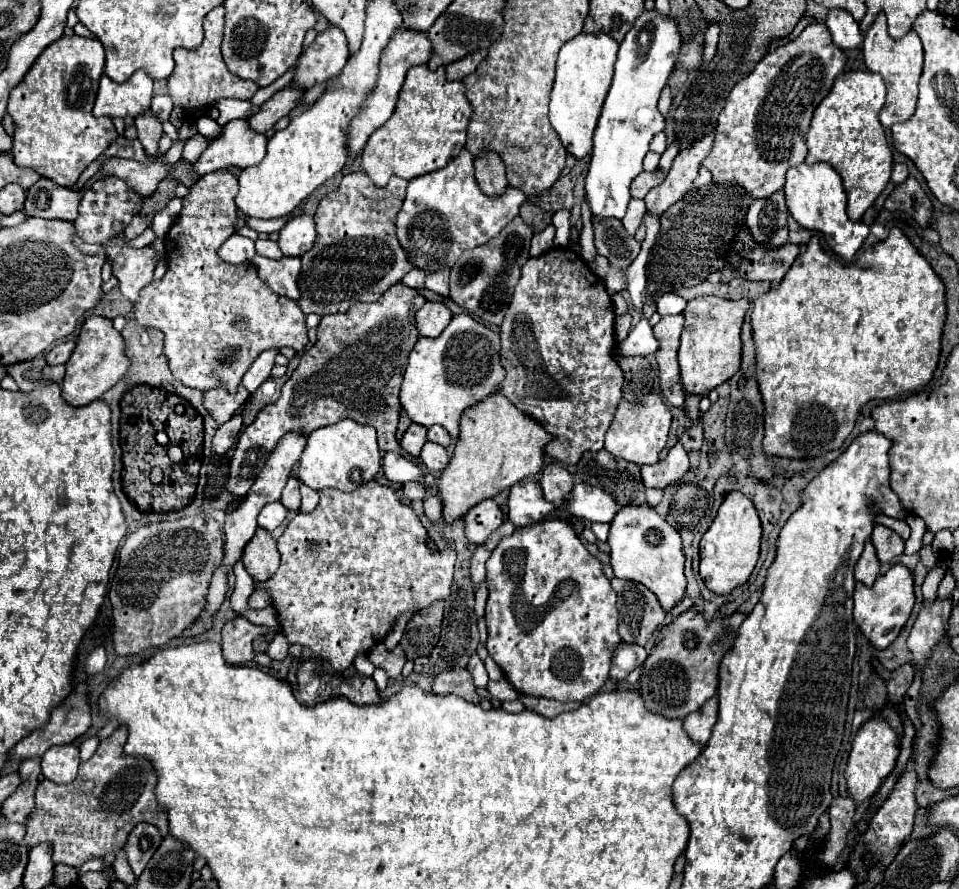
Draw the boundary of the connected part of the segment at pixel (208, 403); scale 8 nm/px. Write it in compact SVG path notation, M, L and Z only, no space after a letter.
M217 387L217 389L205 391L203 395L205 395L205 407L221 425L227 419L231 419L231 415L241 407L241 403L247 401L249 391L245 387L239 387L237 393L227 393L223 387Z

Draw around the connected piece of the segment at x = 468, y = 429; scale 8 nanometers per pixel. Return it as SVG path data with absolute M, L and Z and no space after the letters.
M501 391L469 407L461 417L461 435L453 459L439 479L439 493L443 501L443 515L447 521L463 517L471 505L501 493L541 471L545 445L553 439L541 423L517 409Z

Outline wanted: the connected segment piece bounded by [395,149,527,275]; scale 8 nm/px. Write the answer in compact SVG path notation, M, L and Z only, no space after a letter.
M461 149L449 167L409 181L403 209L397 213L395 221L397 239L413 269L421 269L425 275L451 269L463 251L475 249L497 237L519 213L519 205L525 199L527 195L513 185L505 189L505 195L485 195L473 177L471 153Z

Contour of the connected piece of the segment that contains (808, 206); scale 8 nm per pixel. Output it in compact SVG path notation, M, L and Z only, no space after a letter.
M801 163L799 167L793 167L787 171L787 183L783 187L787 197L787 207L791 217L805 229L815 229L825 235L827 245L845 261L851 261L853 255L863 245L865 237L869 235L869 225L863 221L851 221L845 213L847 195L841 183L839 173L829 163L815 163L807 165Z

